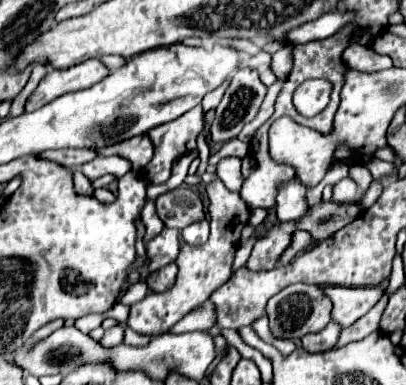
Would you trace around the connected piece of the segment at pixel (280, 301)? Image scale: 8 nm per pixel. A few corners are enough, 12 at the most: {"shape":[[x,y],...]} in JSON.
{"shape":[[312,284],[286,286],[266,304],[272,336],[298,342],[330,322]]}

